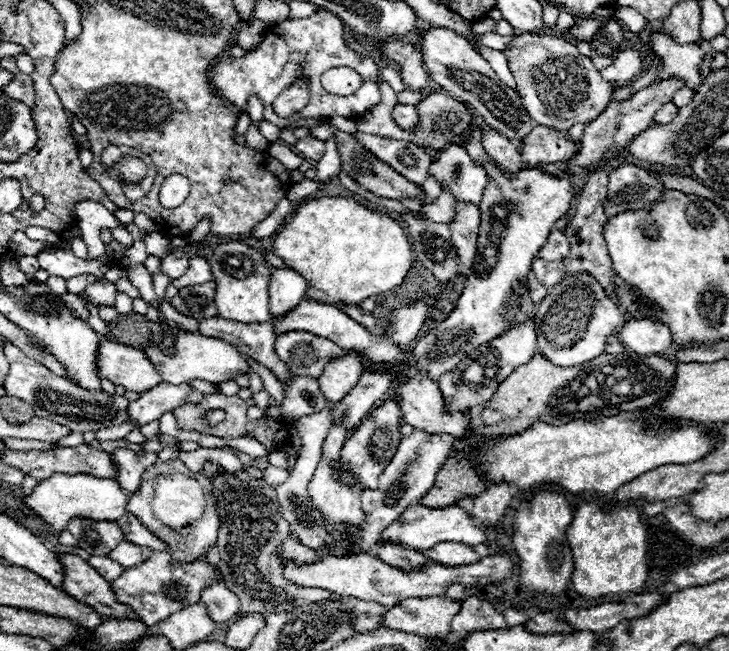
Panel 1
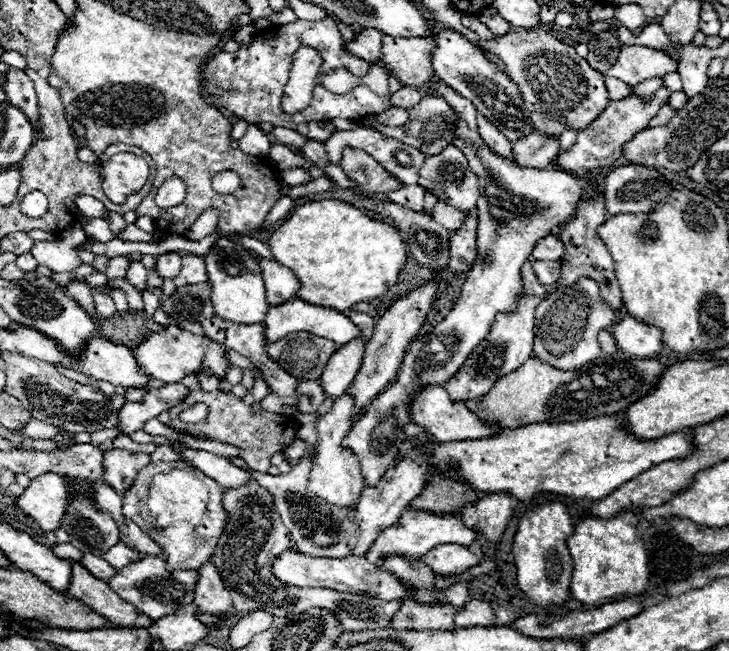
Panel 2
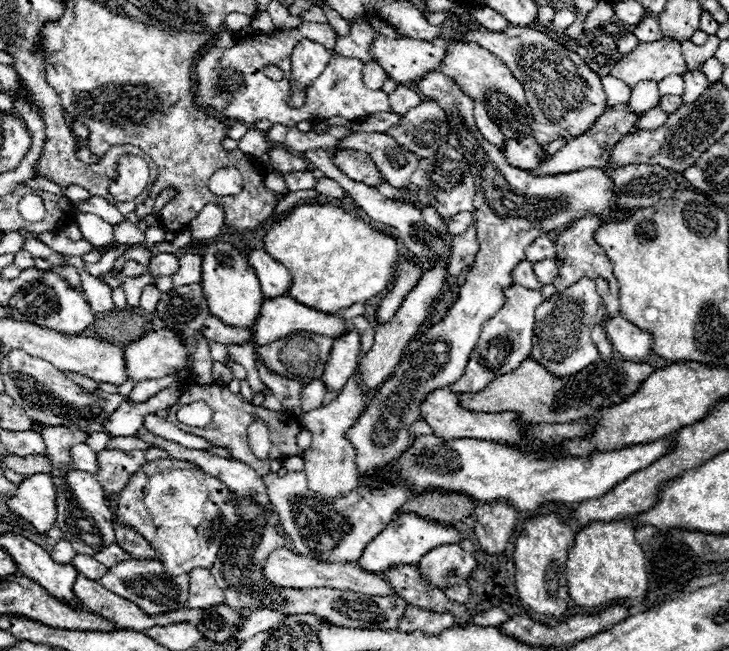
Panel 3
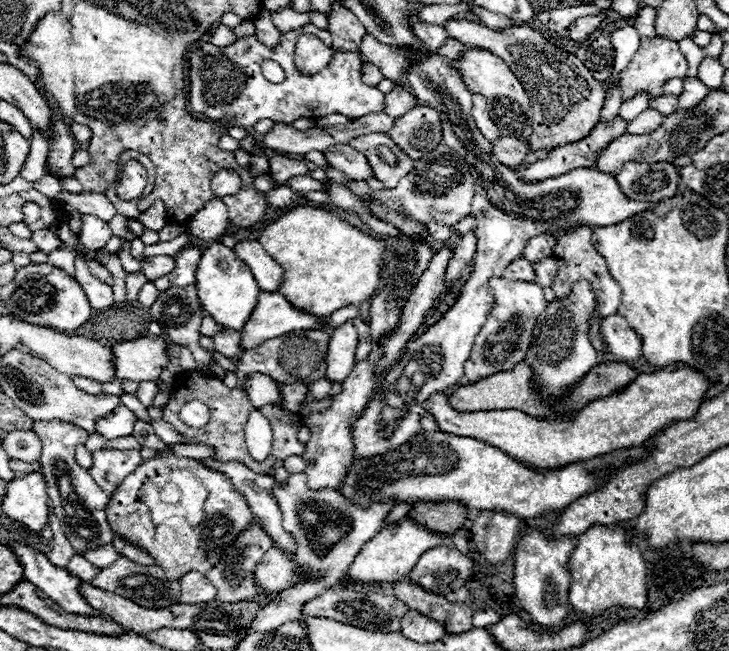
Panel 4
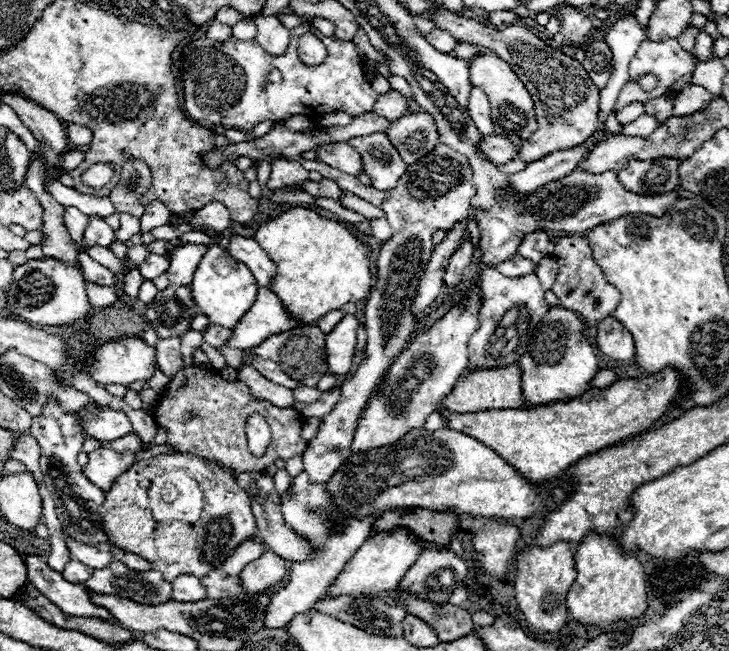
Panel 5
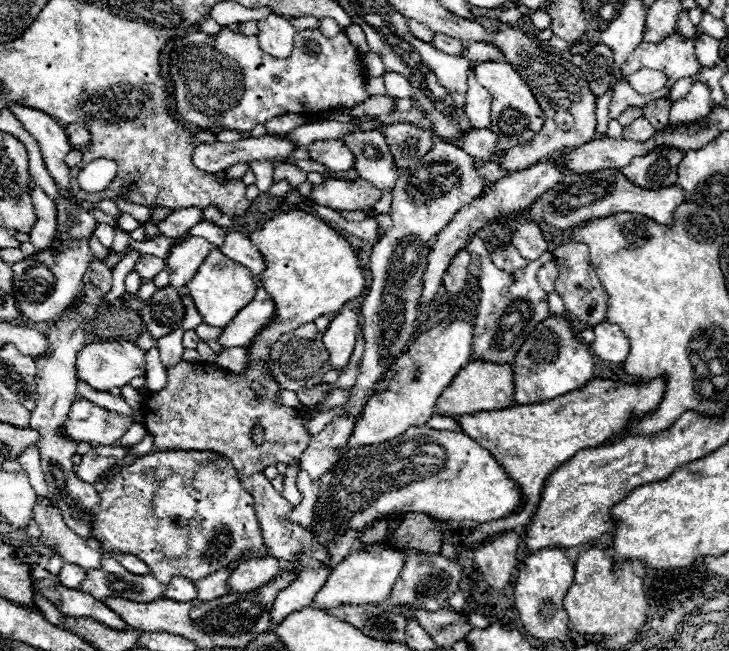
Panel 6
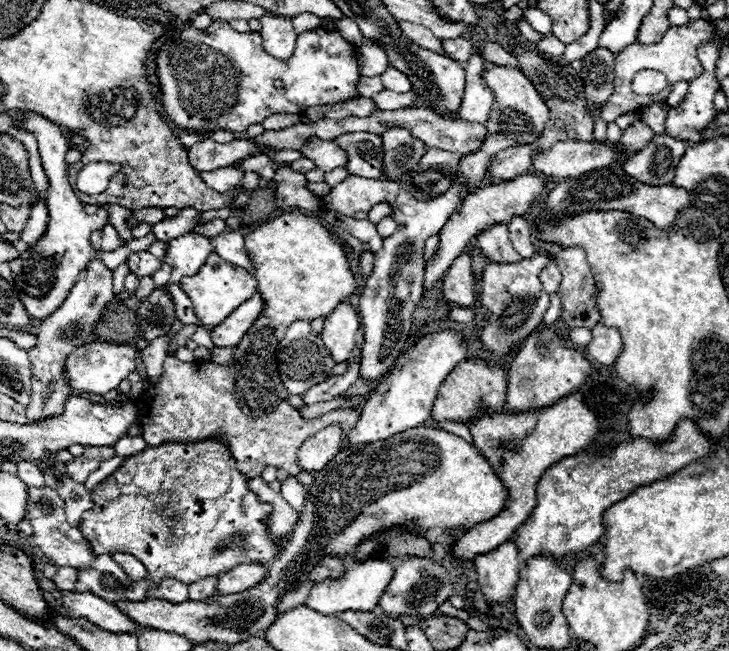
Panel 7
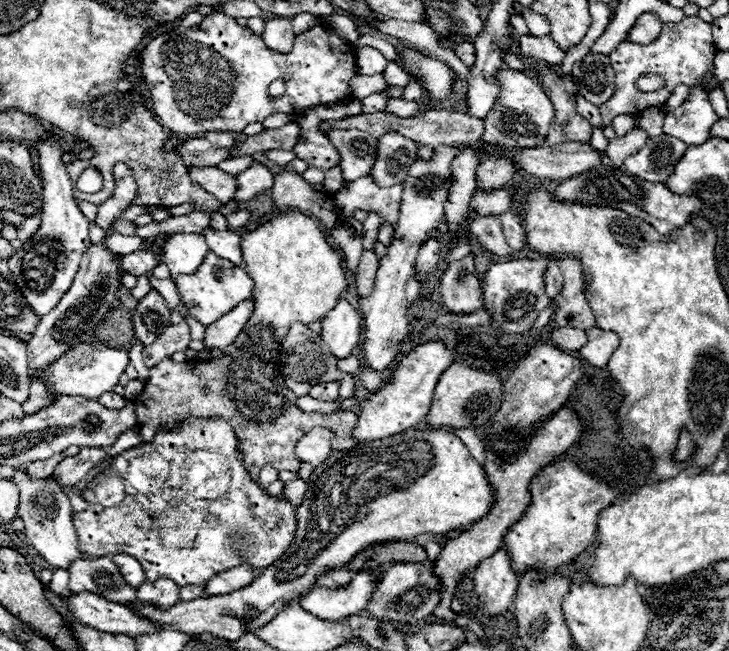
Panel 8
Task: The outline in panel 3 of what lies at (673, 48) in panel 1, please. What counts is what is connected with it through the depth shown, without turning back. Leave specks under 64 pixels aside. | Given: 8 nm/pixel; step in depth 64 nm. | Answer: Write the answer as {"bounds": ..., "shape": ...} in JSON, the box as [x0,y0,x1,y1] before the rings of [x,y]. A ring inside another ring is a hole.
{"bounds":[634,14,708,102],"shape":[[[646,14],[646,16],[642,18],[642,22],[634,28],[634,34],[636,34],[636,38],[638,38],[640,42],[654,42],[654,40],[664,38],[664,34],[660,32],[660,26],[658,26],[654,14]],[[700,70],[698,72],[686,72],[684,74],[684,84],[686,84],[686,88],[684,88],[684,100],[694,100],[694,102],[708,88],[708,80],[706,80],[706,76]]]}

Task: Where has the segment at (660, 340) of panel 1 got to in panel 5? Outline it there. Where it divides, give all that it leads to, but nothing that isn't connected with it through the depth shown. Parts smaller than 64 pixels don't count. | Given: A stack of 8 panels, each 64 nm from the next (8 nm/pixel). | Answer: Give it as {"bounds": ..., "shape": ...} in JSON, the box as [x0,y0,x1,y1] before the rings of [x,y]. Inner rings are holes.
{"bounds":[596,318,634,360],"shape":[[[604,318],[596,326],[596,348],[612,360],[632,360],[634,340],[630,332],[614,318]]]}

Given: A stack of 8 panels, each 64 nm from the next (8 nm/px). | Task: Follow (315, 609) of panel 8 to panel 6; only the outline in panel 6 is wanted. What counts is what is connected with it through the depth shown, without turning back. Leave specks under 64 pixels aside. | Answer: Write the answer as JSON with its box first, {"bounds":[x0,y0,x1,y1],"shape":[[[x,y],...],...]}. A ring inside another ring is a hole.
{"bounds":[314,544,404,610],"shape":[[[376,544],[370,550],[356,550],[348,554],[330,574],[326,586],[314,596],[314,608],[328,610],[342,604],[380,604],[390,594],[404,564],[404,552],[392,550],[388,544]]]}

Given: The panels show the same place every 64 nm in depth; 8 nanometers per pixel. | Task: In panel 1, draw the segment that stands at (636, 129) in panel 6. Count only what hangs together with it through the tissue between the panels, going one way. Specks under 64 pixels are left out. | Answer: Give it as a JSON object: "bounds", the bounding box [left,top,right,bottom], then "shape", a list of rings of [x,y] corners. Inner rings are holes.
{"bounds":[654,102,678,124],"shape":[[[668,102],[668,104],[662,106],[662,108],[658,110],[658,114],[654,116],[654,124],[666,124],[666,122],[670,122],[676,114],[678,114],[678,108],[676,108],[672,102]]]}

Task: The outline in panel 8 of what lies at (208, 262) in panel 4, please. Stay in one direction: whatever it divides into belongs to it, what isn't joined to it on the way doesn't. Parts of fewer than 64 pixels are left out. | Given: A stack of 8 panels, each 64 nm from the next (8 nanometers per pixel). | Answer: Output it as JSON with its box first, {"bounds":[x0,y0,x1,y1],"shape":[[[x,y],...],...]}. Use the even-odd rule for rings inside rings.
{"bounds":[174,252,254,326],"shape":[[[214,252],[206,254],[206,262],[202,262],[202,266],[194,274],[188,274],[188,276],[178,274],[178,278],[174,278],[174,284],[178,288],[182,302],[188,308],[190,316],[196,318],[204,326],[216,322],[220,316],[230,312],[242,300],[248,300],[252,294],[252,288],[254,288],[254,282],[244,272],[244,268],[234,266],[232,262],[226,262],[224,258],[218,258]]]}

